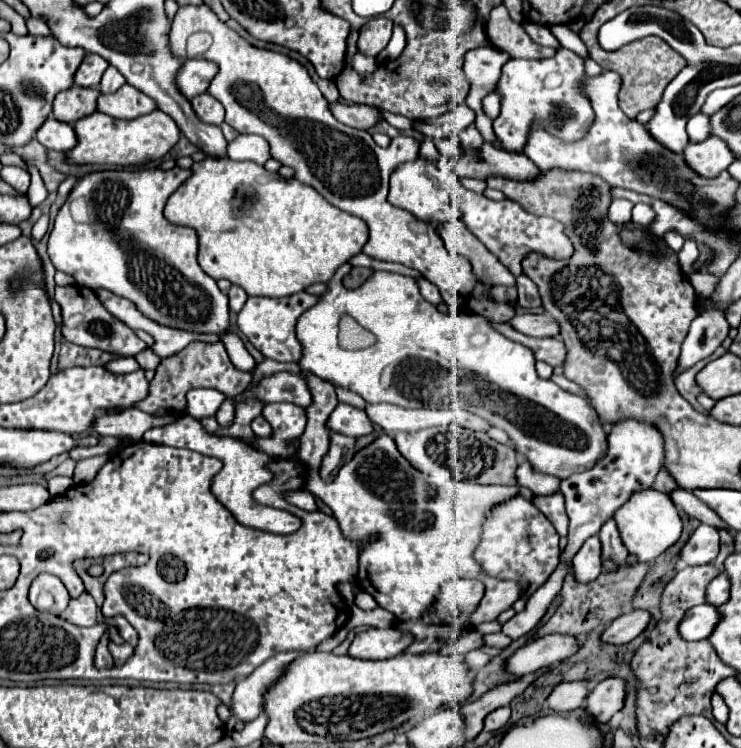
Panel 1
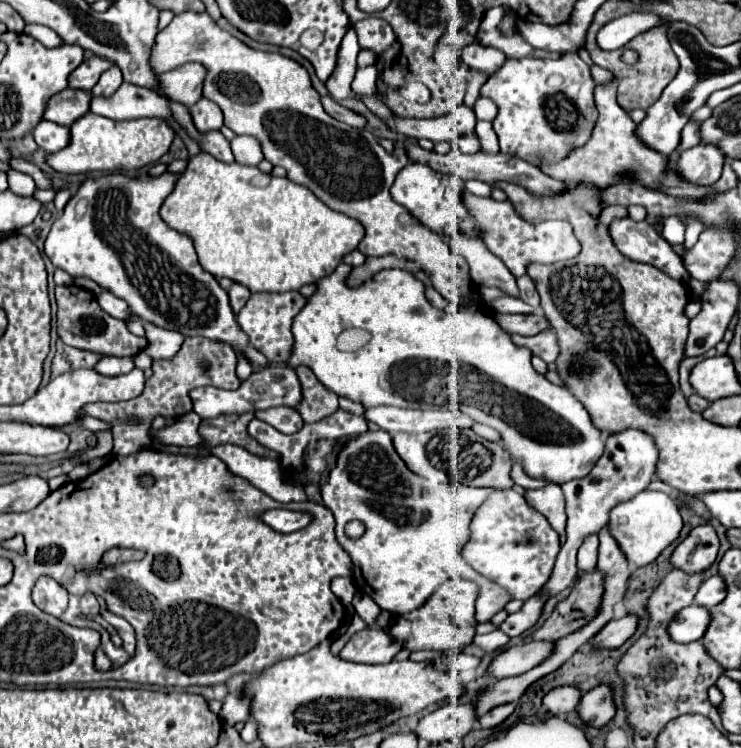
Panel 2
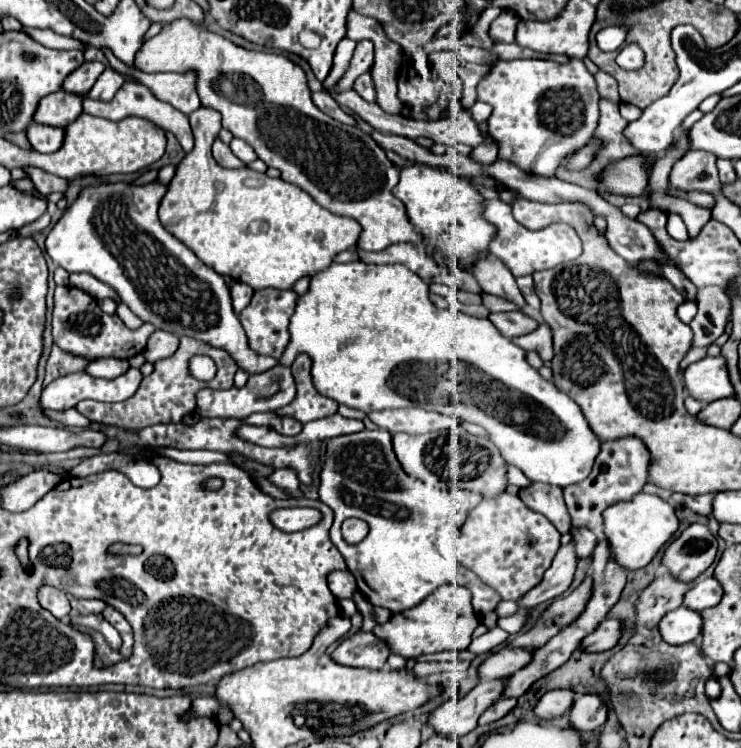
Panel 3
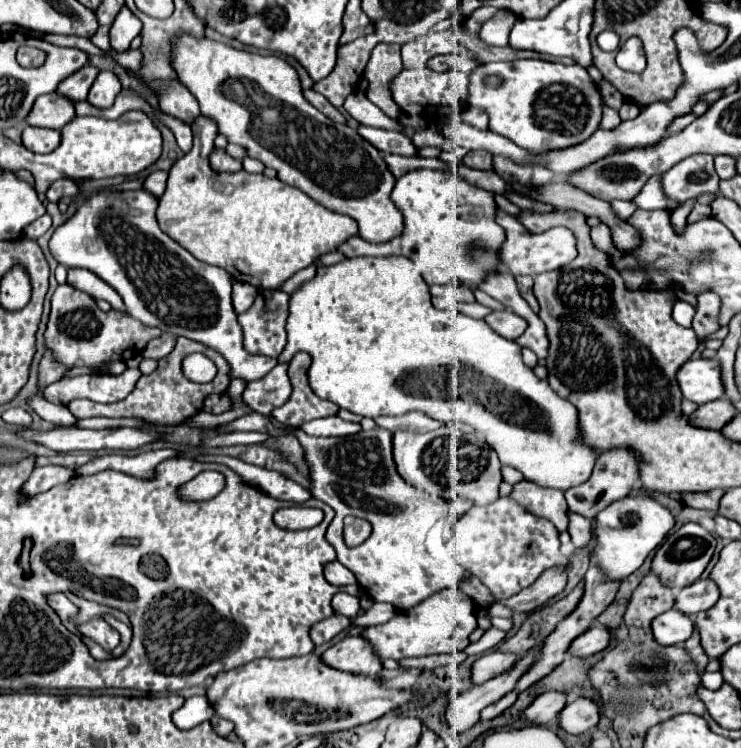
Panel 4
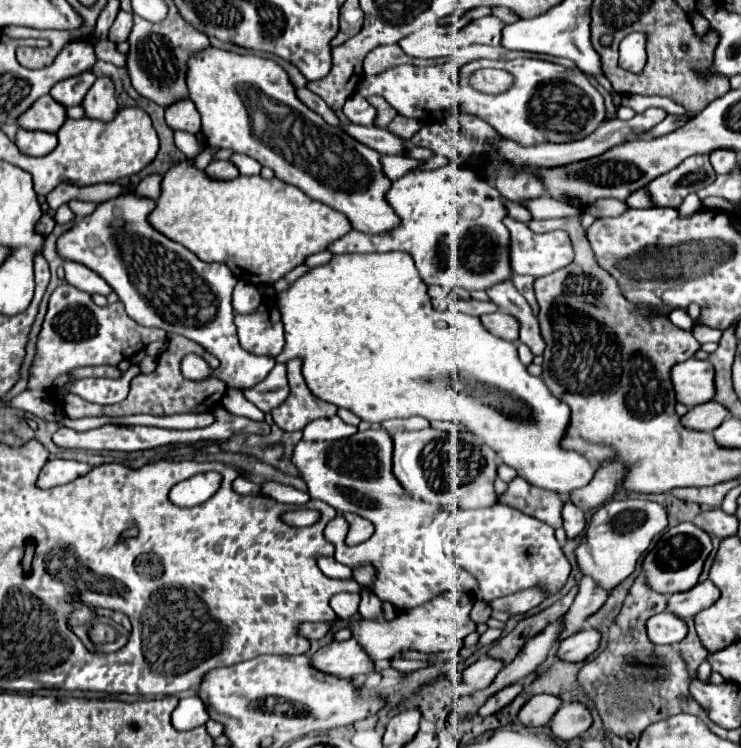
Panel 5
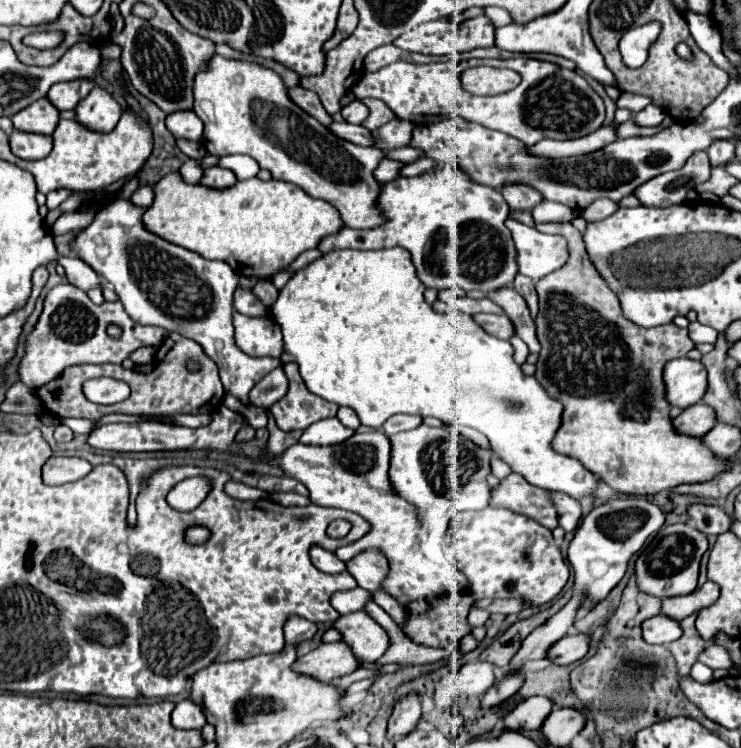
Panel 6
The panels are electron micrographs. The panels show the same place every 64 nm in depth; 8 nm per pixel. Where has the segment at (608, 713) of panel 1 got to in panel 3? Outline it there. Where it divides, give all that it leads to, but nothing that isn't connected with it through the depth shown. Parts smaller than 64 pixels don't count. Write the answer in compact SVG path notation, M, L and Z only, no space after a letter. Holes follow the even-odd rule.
M584 694L580 696L570 708L570 726L584 732L600 728L608 718L608 708L598 694Z

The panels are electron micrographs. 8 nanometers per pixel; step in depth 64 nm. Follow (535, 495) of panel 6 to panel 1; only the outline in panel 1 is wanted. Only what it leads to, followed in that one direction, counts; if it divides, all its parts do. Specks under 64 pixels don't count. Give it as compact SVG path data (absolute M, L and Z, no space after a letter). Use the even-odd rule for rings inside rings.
M560 492L552 496L536 496L532 504L554 524L560 536L568 534L568 514L564 510L564 496Z

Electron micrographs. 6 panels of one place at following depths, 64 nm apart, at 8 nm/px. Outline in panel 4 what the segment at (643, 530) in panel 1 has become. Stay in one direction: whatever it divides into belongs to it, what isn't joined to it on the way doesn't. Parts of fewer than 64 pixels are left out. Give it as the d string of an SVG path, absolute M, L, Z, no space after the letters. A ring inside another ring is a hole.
M634 494L626 496L624 500L616 500L608 508L604 508L598 514L596 524L598 528L594 530L594 534L598 546L592 552L592 564L600 566L606 572L606 576L624 580L626 576L636 572L642 566L642 562L648 558L648 554L664 542L666 534L674 528L676 520L672 512L654 498L644 494Z

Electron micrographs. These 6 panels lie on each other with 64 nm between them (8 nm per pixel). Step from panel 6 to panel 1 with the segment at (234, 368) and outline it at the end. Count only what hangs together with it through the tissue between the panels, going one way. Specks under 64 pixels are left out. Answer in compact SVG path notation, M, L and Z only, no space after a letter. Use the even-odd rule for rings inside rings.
M148 168L148 170L100 170L86 174L78 180L78 184L68 194L68 200L60 208L54 228L50 232L48 240L48 254L56 270L70 274L76 284L100 290L106 288L114 292L116 296L128 298L136 304L136 308L148 316L150 320L190 330L190 332L206 332L206 334L222 334L230 328L230 316L228 316L228 296L220 292L216 286L216 280L210 278L196 260L198 254L198 236L196 230L188 226L176 226L170 224L162 210L166 206L166 200L172 192L180 188L188 178L192 176L190 170L184 168L172 168L172 170L160 170L160 168ZM76 198L84 198L88 204L88 222L76 222L70 212L70 204Z

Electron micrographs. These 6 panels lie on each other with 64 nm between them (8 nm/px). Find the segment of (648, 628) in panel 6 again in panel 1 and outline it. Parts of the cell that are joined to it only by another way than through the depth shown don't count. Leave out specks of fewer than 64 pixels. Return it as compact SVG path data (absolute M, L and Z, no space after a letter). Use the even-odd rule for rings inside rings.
M700 604L686 612L684 620L680 622L680 634L684 640L704 640L714 632L718 622L718 608L712 604Z

